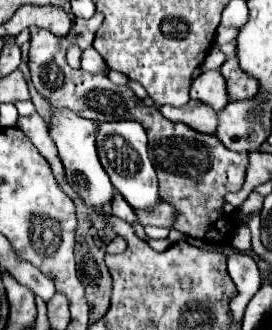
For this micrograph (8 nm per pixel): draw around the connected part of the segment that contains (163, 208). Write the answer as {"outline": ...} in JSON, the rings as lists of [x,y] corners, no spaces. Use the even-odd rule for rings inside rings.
{"outline":[[[161,202],[152,210],[134,210],[139,217],[139,223],[143,226],[152,225],[157,227],[165,227],[169,230],[173,228],[175,219],[175,210],[167,202]]]}

